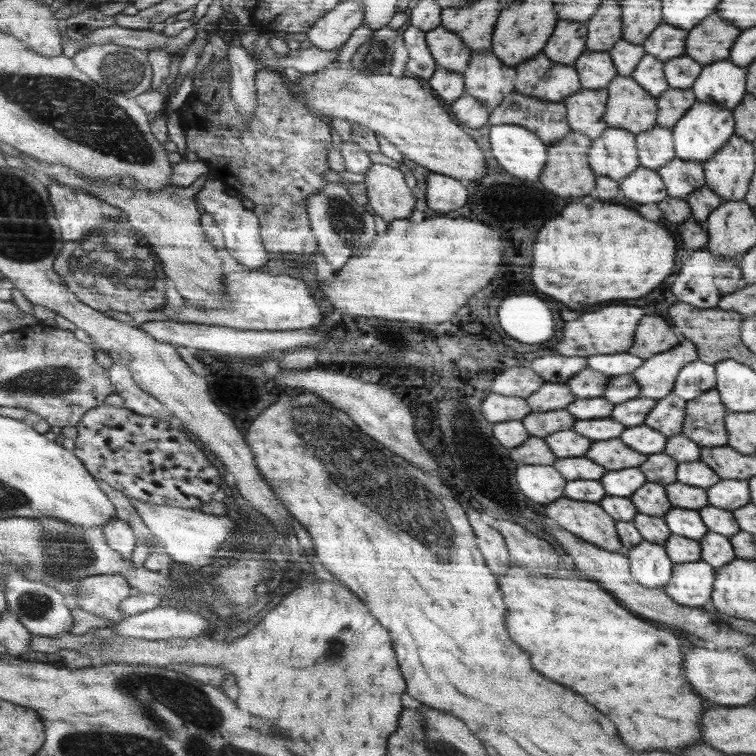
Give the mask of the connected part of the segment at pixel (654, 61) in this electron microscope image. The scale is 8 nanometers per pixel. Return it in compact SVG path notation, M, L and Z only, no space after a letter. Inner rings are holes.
M645 54L640 59L631 77L644 89L647 89L652 96L660 96L669 88L668 81L664 76L664 63L652 54Z

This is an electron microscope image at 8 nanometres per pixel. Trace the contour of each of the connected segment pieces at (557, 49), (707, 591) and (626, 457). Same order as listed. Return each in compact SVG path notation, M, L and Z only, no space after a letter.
M559 19L542 53L558 64L572 65L584 51L587 51L587 23Z
M707 561L674 564L671 581L662 588L668 597L687 607L701 607L711 599L717 570Z
M618 438L592 444L592 452L588 452L588 458L596 460L596 464L604 464L604 468L608 468L608 470L622 470L622 468L640 466L646 460L644 454L630 450Z

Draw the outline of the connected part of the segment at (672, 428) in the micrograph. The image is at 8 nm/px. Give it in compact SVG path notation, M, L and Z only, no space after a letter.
M671 393L656 401L644 424L662 432L668 438L680 434L685 418L687 418L687 402Z

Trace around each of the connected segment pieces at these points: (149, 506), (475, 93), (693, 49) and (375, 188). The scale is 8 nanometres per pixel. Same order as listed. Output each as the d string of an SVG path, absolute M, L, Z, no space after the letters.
M131 497L131 500L136 504L136 510L140 510L140 516L146 520L154 535L165 545L173 561L191 565L194 569L210 565L212 558L216 557L216 553L221 549L220 544L229 537L236 525L227 515L212 515L199 509L159 505L136 497Z
M492 51L472 52L463 79L466 81L466 94L494 111L503 103L504 96L515 90L518 69L504 64Z
M716 13L689 31L685 54L703 66L718 60L729 60L731 48L740 32L741 29L730 26L724 18L720 20Z
M372 163L365 175L363 183L367 188L368 204L375 214L381 216L386 224L396 219L410 218L416 198L406 186L400 170L386 164Z

